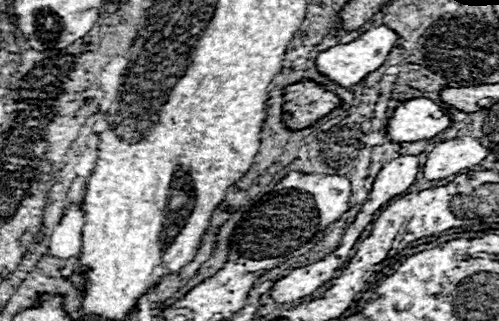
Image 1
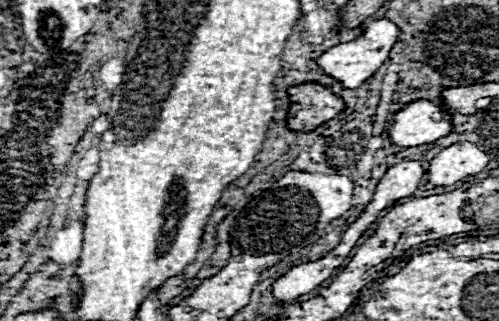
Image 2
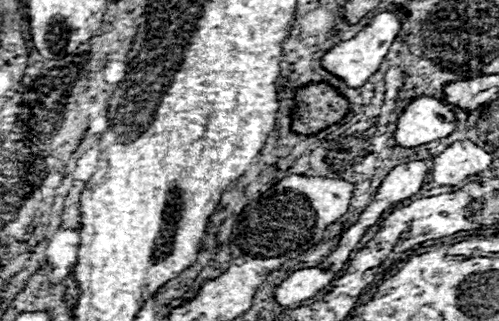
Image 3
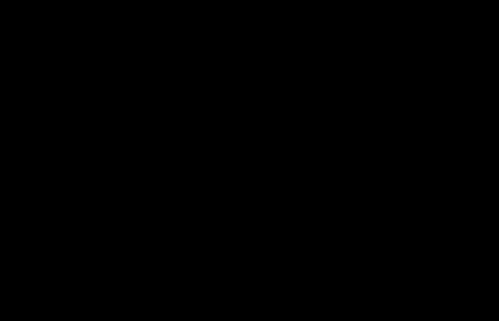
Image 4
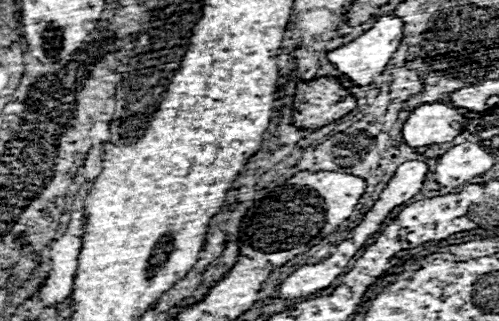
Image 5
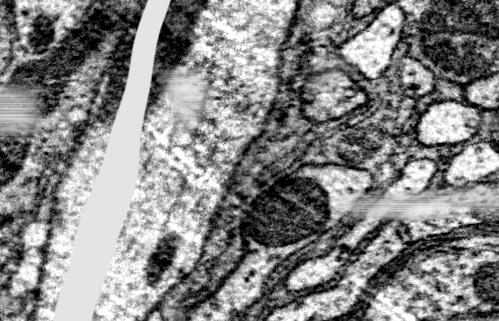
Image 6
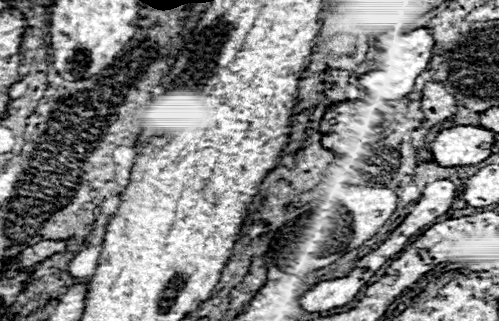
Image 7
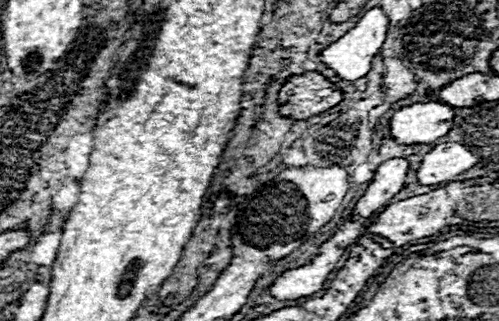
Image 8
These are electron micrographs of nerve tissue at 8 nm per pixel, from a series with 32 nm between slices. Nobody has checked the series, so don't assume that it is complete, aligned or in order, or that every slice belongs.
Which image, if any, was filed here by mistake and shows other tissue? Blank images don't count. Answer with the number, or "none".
none

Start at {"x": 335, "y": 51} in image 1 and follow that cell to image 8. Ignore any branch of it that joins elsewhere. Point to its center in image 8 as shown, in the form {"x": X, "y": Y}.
{"x": 350, "y": 58}

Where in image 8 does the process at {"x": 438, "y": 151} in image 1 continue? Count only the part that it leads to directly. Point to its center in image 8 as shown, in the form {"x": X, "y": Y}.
{"x": 449, "y": 160}

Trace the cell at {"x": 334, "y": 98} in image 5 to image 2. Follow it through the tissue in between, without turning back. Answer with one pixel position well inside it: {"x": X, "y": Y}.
{"x": 309, "y": 105}

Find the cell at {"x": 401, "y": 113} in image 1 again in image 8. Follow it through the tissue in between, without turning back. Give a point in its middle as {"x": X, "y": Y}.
{"x": 421, "y": 123}

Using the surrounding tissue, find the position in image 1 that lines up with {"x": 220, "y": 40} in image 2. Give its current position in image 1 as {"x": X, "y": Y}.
{"x": 225, "y": 42}

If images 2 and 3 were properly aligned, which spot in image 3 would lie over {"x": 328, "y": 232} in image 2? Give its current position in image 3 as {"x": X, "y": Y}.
{"x": 324, "y": 236}

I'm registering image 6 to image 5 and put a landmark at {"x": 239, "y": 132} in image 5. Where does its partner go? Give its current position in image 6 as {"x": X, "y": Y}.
{"x": 242, "y": 122}

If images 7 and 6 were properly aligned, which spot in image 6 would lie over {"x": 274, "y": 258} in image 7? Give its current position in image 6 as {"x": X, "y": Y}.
{"x": 256, "y": 229}

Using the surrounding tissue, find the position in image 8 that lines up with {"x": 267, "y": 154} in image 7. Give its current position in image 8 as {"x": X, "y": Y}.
{"x": 225, "y": 129}

